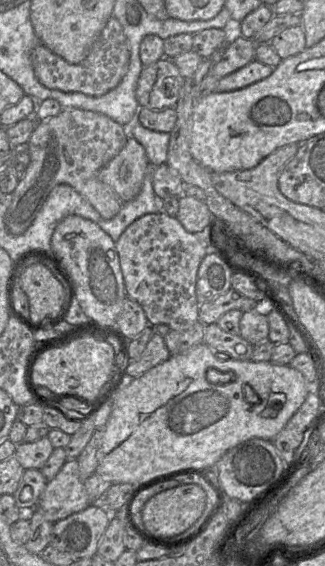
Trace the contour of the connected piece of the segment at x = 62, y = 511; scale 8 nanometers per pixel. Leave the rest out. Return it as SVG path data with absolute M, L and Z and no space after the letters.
M77 459L67 460L40 497L37 509L54 523L91 505L84 480L80 478Z

